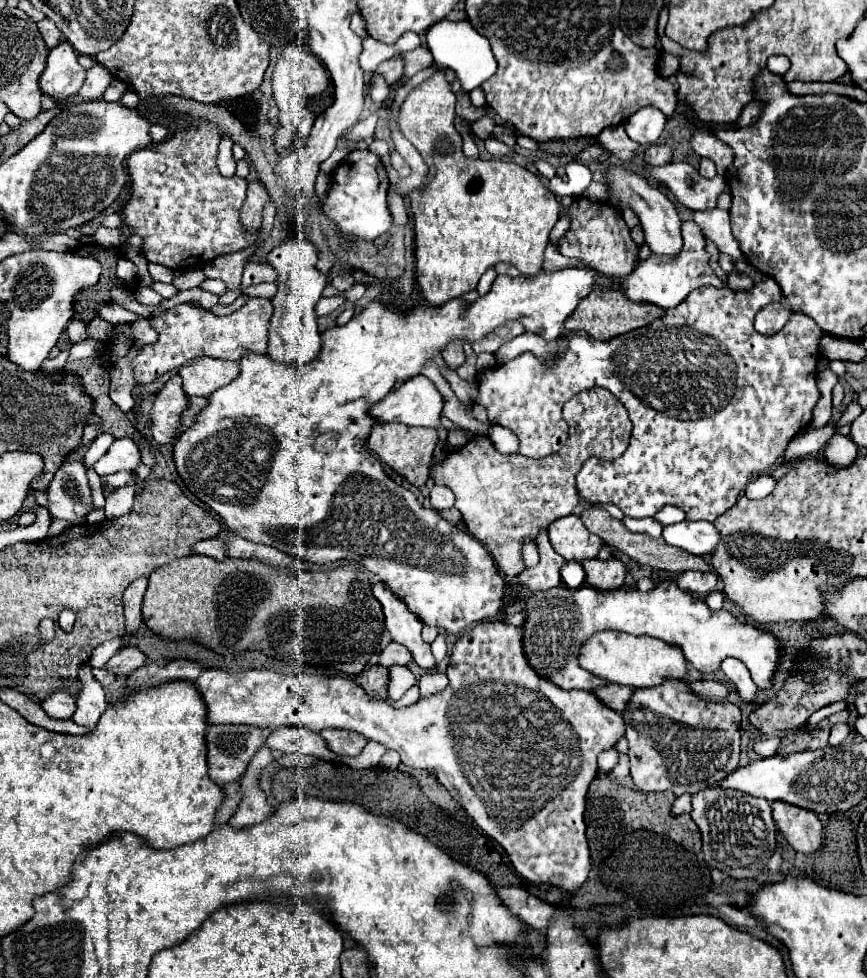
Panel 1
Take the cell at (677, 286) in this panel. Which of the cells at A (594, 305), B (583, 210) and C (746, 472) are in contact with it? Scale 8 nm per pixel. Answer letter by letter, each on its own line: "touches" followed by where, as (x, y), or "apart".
A: touches (638, 301)
B: touches (629, 274)
C: touches (691, 292)

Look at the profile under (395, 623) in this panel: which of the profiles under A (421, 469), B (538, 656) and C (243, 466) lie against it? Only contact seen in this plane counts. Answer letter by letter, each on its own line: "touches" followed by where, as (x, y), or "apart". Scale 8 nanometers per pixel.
A: apart
B: apart
C: touches (403, 602)

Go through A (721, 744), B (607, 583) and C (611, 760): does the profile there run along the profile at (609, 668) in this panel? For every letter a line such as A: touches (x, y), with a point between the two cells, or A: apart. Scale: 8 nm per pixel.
A: touches (660, 683)
B: apart
C: apart

